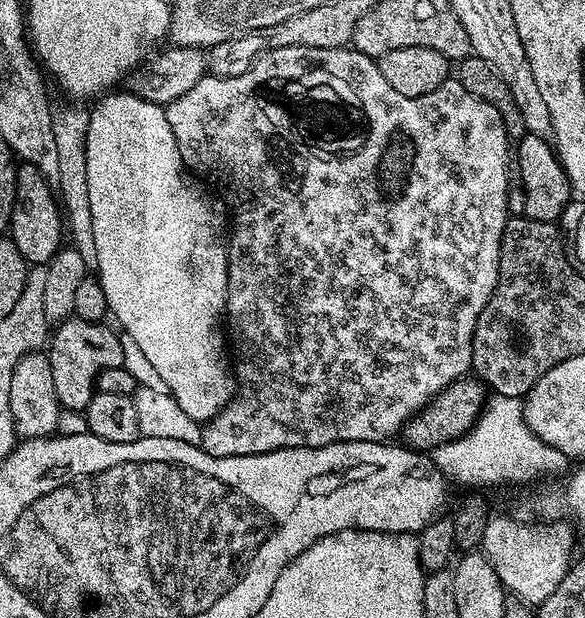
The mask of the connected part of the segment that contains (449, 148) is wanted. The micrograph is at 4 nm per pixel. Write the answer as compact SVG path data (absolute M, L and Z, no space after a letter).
M344 46L344 47L333 47L333 48L332 48L332 49L316 49L316 48L315 48L315 47L285 47L285 48L284 48L284 49L276 49L276 50L275 50L275 51L267 51L267 52L266 52L266 54L265 54L265 55L262 55L262 56L261 56L261 57L259 57L259 58L258 58L258 60L256 60L256 61L255 61L255 63L253 63L253 65L251 65L251 66L250 66L250 68L248 68L248 69L247 69L247 71L245 71L245 72L244 72L244 73L240 73L240 77L220 77L220 76L219 76L219 75L211 75L211 74L209 74L209 73L207 73L207 75L206 75L206 76L204 76L204 77L203 77L203 79L201 79L201 80L200 80L200 81L196 81L196 85L192 85L192 89L188 89L188 93L184 93L184 94L183 94L183 95L181 95L181 96L180 96L180 97L176 97L176 101L172 101L172 102L171 102L171 103L168 103L168 104L165 104L165 108L166 108L166 116L167 116L167 117L168 117L168 125L172 125L172 137L176 137L176 145L177 145L177 146L178 146L178 148L179 148L179 149L180 149L180 157L181 157L181 158L182 158L182 164L184 164L184 166L186 166L186 169L187 169L187 171L189 171L189 172L191 172L191 173L193 173L193 174L194 174L194 175L195 175L195 176L197 176L197 178L198 178L198 179L199 179L199 180L201 180L201 182L202 182L202 183L203 183L203 184L205 184L205 186L206 186L206 187L207 187L207 188L210 188L210 187L215 187L215 189L216 189L216 190L218 190L218 191L222 191L222 199L223 199L223 200L222 200L222 199L221 199L221 202L222 202L222 203L223 203L223 204L225 204L225 203L224 203L224 202L226 202L226 203L227 203L227 205L228 205L228 206L230 206L230 211L231 211L231 213L232 213L232 214L234 214L234 231L233 231L233 227L232 227L232 230L231 230L231 231L230 231L230 232L229 232L229 235L228 235L228 291L227 291L227 293L226 293L226 314L225 314L225 316L224 316L224 327L225 327L225 330L226 330L226 331L227 331L227 332L228 332L228 347L229 347L229 350L230 350L230 351L231 351L231 352L232 352L232 370L233 370L233 372L234 372L234 374L235 374L235 376L236 376L236 394L235 394L235 396L234 396L234 398L233 398L233 399L231 399L231 400L230 400L230 403L229 403L229 404L228 404L228 406L227 406L227 407L225 407L225 409L224 409L224 410L222 410L222 411L221 411L221 413L220 413L220 414L218 414L218 415L217 415L217 416L216 416L216 418L215 418L215 419L212 419L212 420L210 420L210 422L209 422L209 423L207 423L207 424L205 424L205 426L203 426L203 427L202 427L202 441L201 441L201 444L200 444L200 446L201 446L201 448L202 448L202 450L204 450L204 451L206 451L206 452L208 452L208 453L209 453L209 455L211 455L211 456L212 456L212 457L232 457L232 456L233 456L233 455L255 455L255 454L256 454L256 453L268 453L268 452L269 452L269 451L279 451L279 450L280 450L280 449L284 449L284 448L285 448L285 447L323 447L323 446L324 446L324 445L332 445L332 444L333 444L333 443L343 443L343 442L344 442L344 441L376 441L376 442L377 442L377 443L384 443L384 442L387 442L387 441L390 441L390 440L393 440L393 439L394 439L394 438L395 438L395 437L394 437L394 436L393 436L393 435L394 435L394 434L396 434L396 433L397 433L397 435L398 435L398 434L399 434L399 432L401 432L401 431L402 431L402 430L403 430L403 428L404 428L404 427L405 427L405 426L406 426L406 424L407 424L407 423L409 423L409 421L410 421L410 420L411 420L411 419L413 419L413 418L415 418L415 416L417 416L417 415L418 415L418 413L419 413L419 412L420 412L420 411L421 411L421 410L422 410L422 408L423 408L423 407L424 407L424 406L426 406L426 404L427 404L427 403L428 403L428 402L430 402L430 400L432 400L432 399L434 399L434 398L435 398L435 397L437 397L437 395L438 395L438 394L439 394L439 393L440 393L440 392L441 392L441 391L442 391L442 390L444 390L444 389L445 389L445 388L446 388L446 387L448 387L448 386L451 386L451 385L453 385L453 383L454 383L454 382L456 382L456 381L457 381L457 380L458 380L458 379L460 379L460 378L463 378L463 377L466 377L466 376L469 376L469 375L470 375L470 374L471 374L471 371L472 371L472 368L473 368L473 366L474 366L474 362L473 362L473 361L472 361L472 337L473 337L473 336L474 336L474 330L475 330L475 329L476 329L476 321L477 321L477 320L478 320L478 318L479 318L479 317L480 317L480 313L481 313L481 312L482 312L482 310L483 310L483 309L484 309L484 305L488 305L488 301L489 301L489 300L490 300L490 298L491 298L491 297L492 297L492 293L493 293L493 292L494 292L494 287L495 287L495 285L496 285L496 284L497 284L497 283L498 283L498 258L499 258L499 257L500 257L500 245L501 245L501 244L502 244L502 234L503 234L503 233L504 233L504 225L505 225L505 224L506 224L506 220L507 220L507 218L508 218L508 216L507 216L507 213L506 213L506 206L507 206L507 205L508 205L508 185L509 185L509 184L510 184L510 182L512 182L512 143L511 143L511 140L510 140L510 139L509 139L509 138L508 138L508 136L507 136L507 134L506 134L506 126L505 126L505 125L504 125L504 121L503 121L503 120L502 120L502 118L501 118L501 117L500 117L500 113L499 113L499 112L498 112L498 111L497 111L497 110L496 110L496 108L494 108L494 107L493 107L493 106L492 106L492 105L488 105L488 101L480 101L480 97L472 97L472 93L468 93L468 89L464 89L464 85L460 85L460 84L459 84L459 83L458 83L458 80L457 80L457 78L454 78L454 77L451 77L451 78L449 78L449 79L447 79L447 80L446 80L446 83L445 83L445 84L444 84L444 85L440 85L440 89L432 89L432 93L424 93L424 97L404 97L404 93L396 93L396 89L392 89L392 85L388 85L388 81L384 81L384 77L383 77L383 75L381 75L381 73L380 73L380 69L379 69L379 68L378 68L378 65L377 65L377 62L375 62L375 60L374 60L374 59L373 59L373 58L371 58L371 56L368 56L368 55L365 55L365 54L364 54L364 53L360 53L360 52L359 52L359 51L356 51L356 50L353 50L353 49L351 49L351 48L350 48L350 47L349 47L349 46Z

